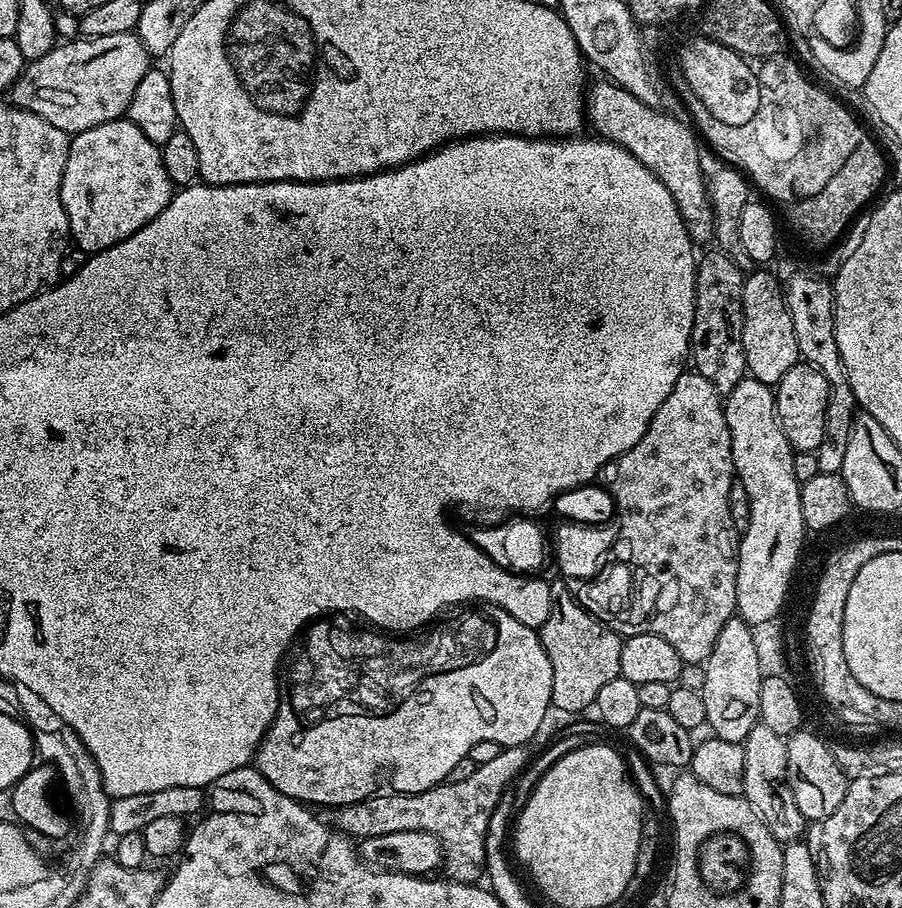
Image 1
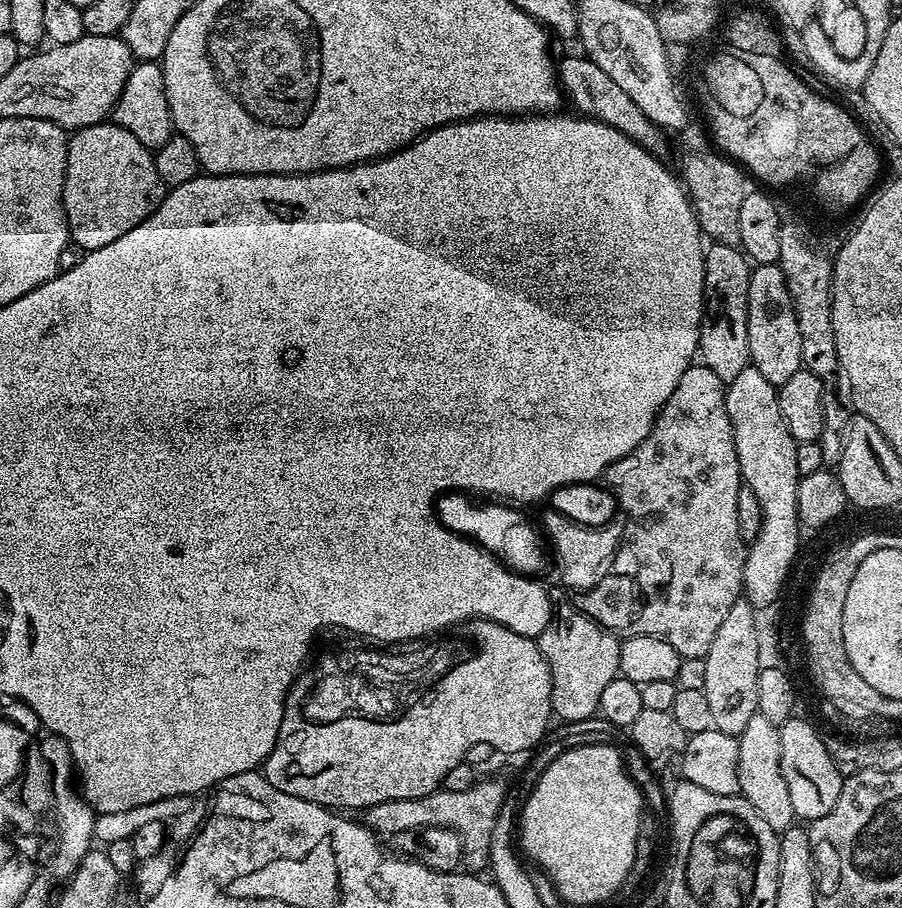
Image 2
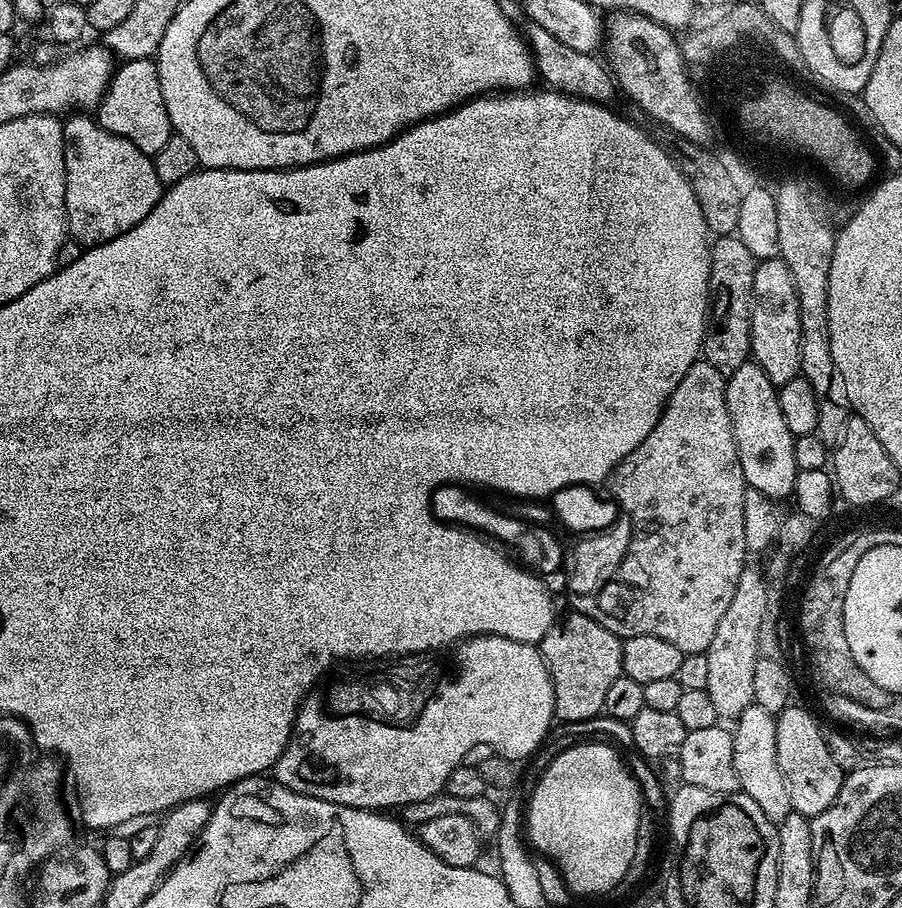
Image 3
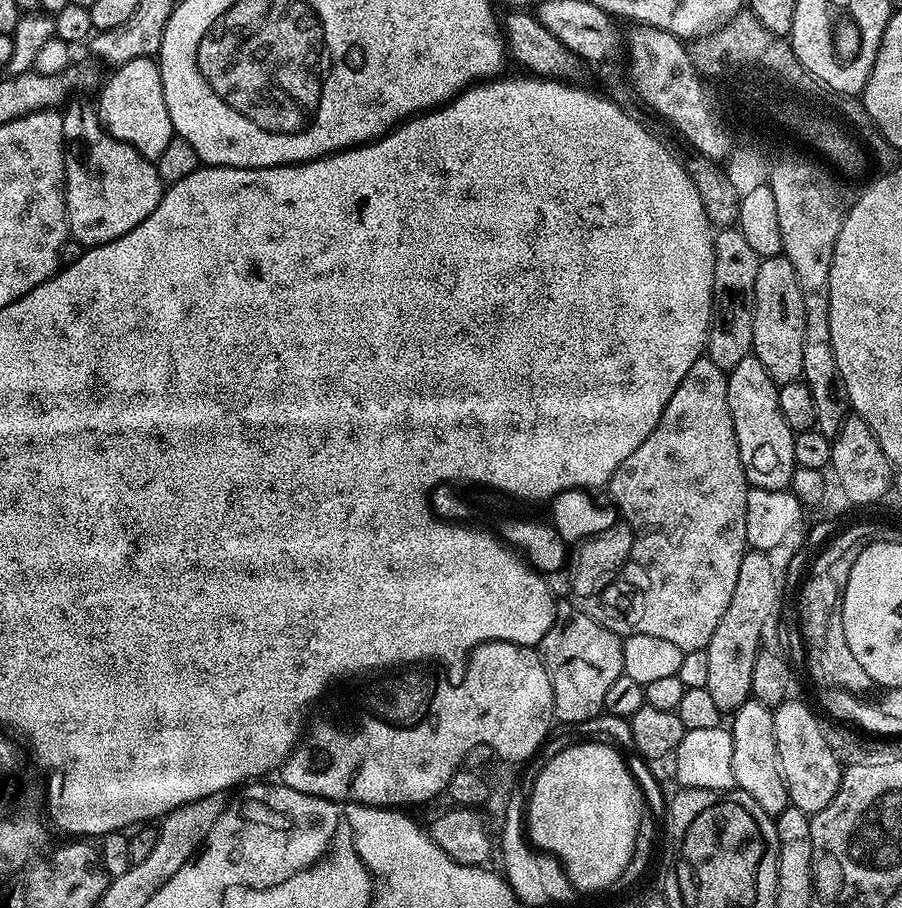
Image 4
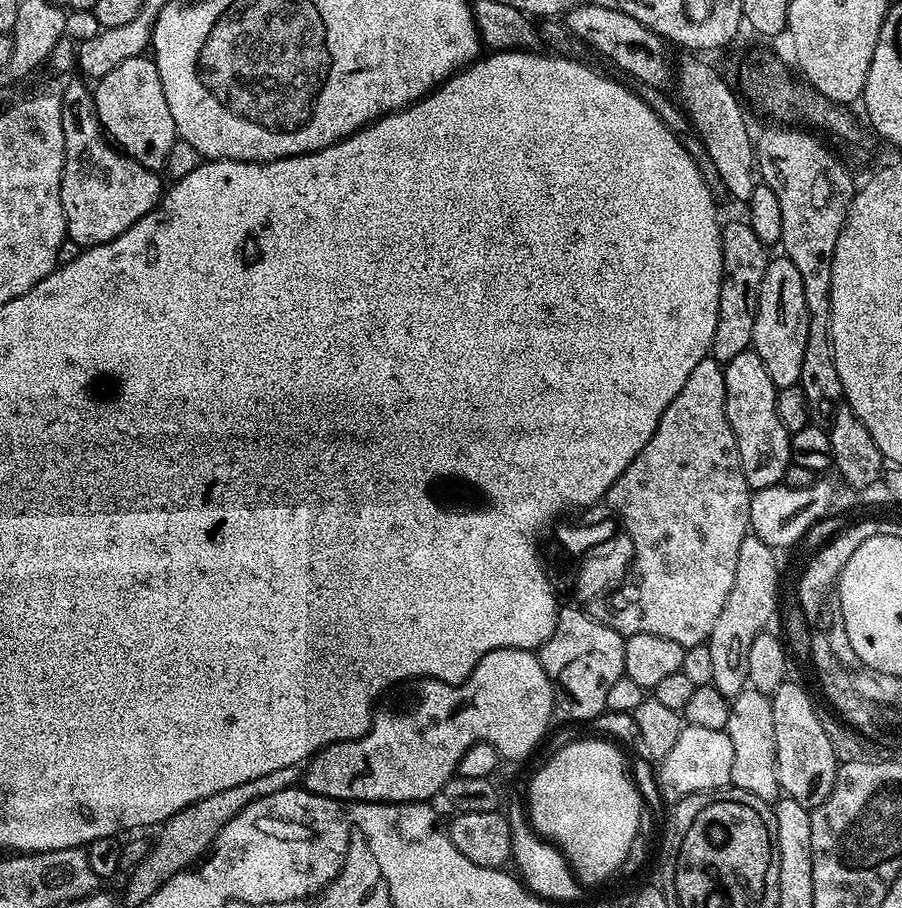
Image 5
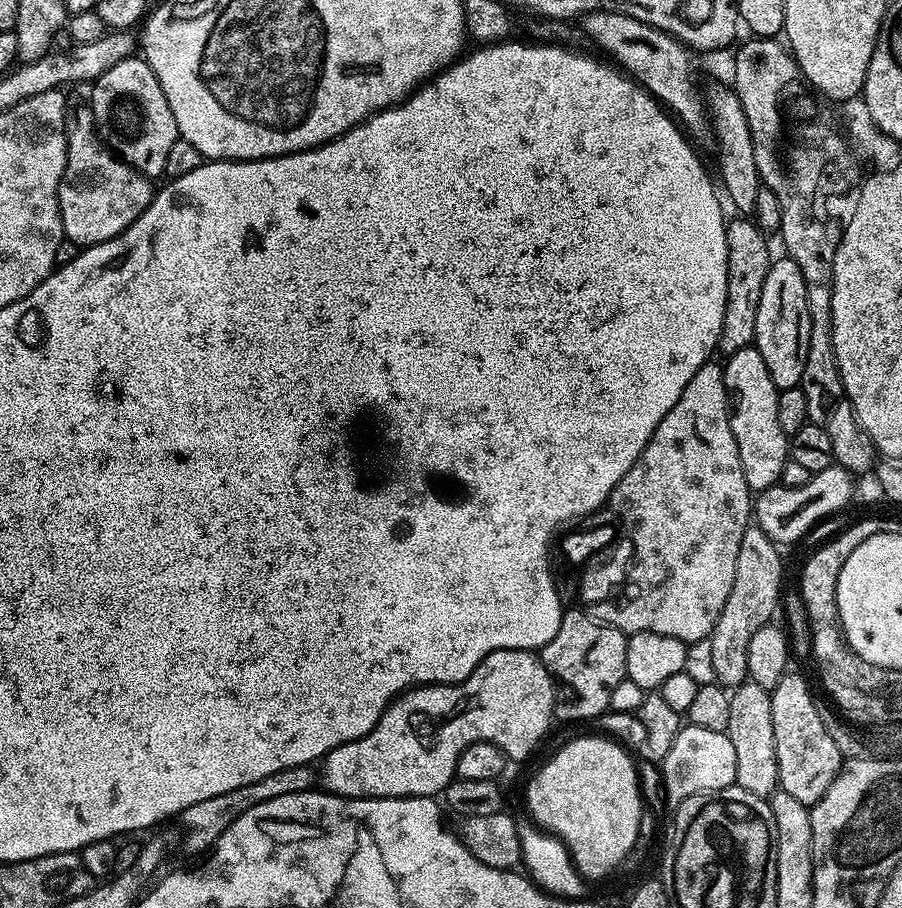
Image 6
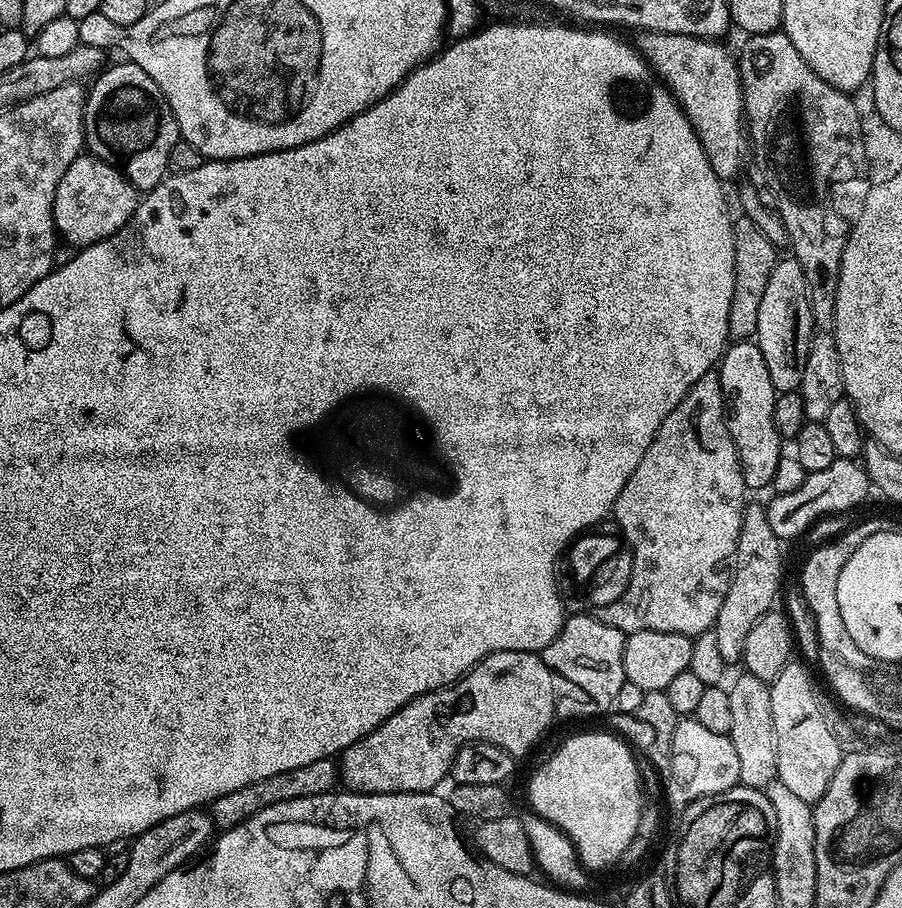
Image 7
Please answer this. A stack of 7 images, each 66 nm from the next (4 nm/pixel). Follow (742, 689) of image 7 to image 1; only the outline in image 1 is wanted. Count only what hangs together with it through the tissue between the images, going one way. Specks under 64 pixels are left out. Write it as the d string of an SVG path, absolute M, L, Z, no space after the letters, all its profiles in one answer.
M756 723L745 738L744 753L746 766L744 767L744 799L750 802L752 809L762 818L766 830L775 840L791 842L801 839L806 828L806 821L802 810L798 810L798 802L794 802L794 794L788 785L786 774L786 750L788 742L785 737L774 734L770 726Z

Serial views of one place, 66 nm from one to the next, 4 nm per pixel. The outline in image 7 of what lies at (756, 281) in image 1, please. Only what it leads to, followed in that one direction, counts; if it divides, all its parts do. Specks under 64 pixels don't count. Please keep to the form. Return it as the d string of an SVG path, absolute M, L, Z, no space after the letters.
M794 258L787 259L777 259L770 274L770 282L766 282L766 291L762 293L762 306L758 306L758 326L754 337L754 343L762 350L762 358L766 358L766 370L770 370L770 382L774 382L777 393L799 389L814 331L802 266Z

